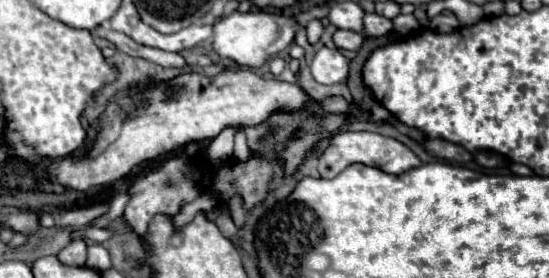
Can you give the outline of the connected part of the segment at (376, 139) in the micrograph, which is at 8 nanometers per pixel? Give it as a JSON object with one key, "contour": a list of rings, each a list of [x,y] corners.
{"contour":[[[343,131],[343,133],[337,133],[331,137],[329,147],[319,157],[317,169],[323,179],[333,179],[351,163],[363,163],[363,165],[377,167],[377,169],[381,169],[385,173],[393,173],[393,175],[405,173],[405,171],[421,165],[419,157],[409,147],[405,147],[401,141],[397,141],[393,137],[385,137],[379,133],[369,133],[369,131]]]}

